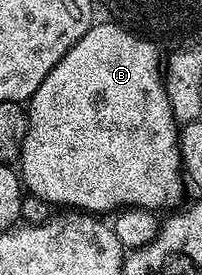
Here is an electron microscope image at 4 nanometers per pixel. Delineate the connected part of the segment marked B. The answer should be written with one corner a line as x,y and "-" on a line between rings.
110,20
105,21
99,21
90,27
90,31
60,60
60,64
56,64
56,68
52,68
52,72
48,72
48,76
44,76
40,88
36,88
36,92
28,100
26,135
22,141
22,152
20,155
20,163
22,162
22,166
20,165
20,177
23,187
33,197
50,203
51,207
80,210
95,216
106,216
106,213
109,215
111,212
124,210
128,206
139,206
141,210
153,212
173,211
183,201
181,198
184,169
180,154
180,144
178,143
180,123
174,118
172,104
168,100
164,64
158,55
159,50
154,48
152,42
149,42
148,39
139,37
138,34
125,26
115,24

